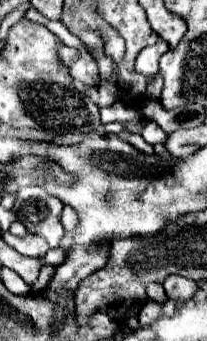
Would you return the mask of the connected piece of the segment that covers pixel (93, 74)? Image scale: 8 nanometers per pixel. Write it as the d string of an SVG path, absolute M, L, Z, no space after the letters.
M80 51L80 59L70 65L70 75L72 75L74 79L82 81L88 89L98 87L98 83L100 83L98 65L96 65L96 61L94 61L86 51Z

